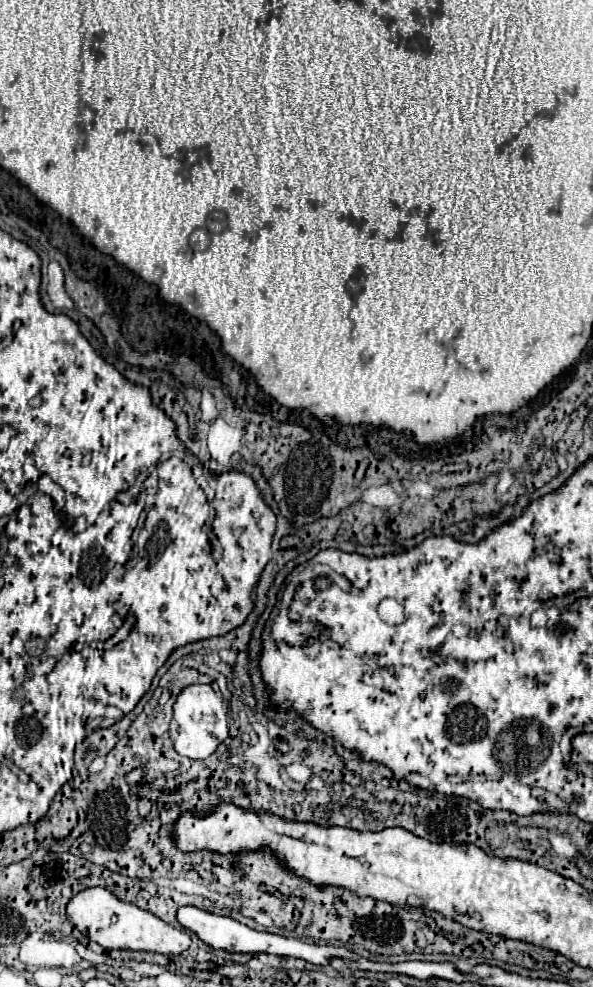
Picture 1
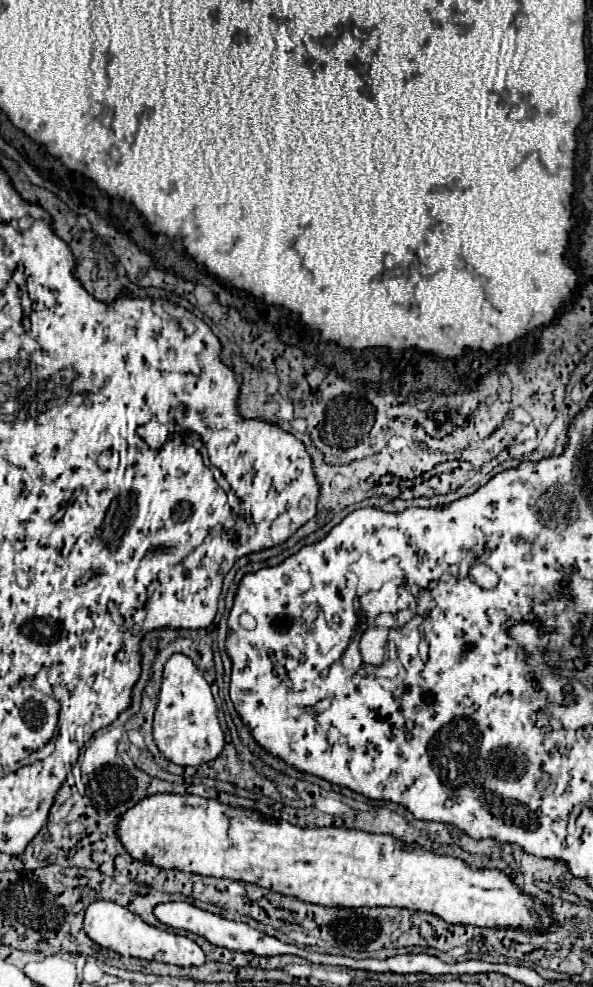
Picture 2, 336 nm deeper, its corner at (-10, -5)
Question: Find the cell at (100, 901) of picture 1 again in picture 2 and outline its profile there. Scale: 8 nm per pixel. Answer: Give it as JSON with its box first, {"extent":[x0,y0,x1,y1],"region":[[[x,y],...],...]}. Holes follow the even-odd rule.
{"extent":[84,900,206,966],"region":[[[96,900],[94,904],[88,906],[84,918],[84,930],[96,944],[110,948],[122,956],[156,960],[156,962],[176,964],[176,966],[202,966],[206,960],[202,948],[194,940],[180,934],[172,934],[168,930],[148,926],[142,918],[136,918],[136,914],[132,914],[124,906],[106,900]]]}

